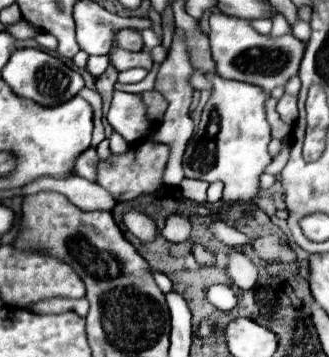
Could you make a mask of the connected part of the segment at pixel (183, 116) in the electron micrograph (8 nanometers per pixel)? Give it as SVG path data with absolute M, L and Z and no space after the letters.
M175 34L173 44L171 44L171 52L169 52L167 60L161 64L159 76L157 76L157 82L155 82L155 90L159 90L169 100L169 108L165 112L165 128L161 130L161 142L171 148L169 160L167 160L167 166L165 166L165 184L169 184L169 186L179 186L179 182L185 178L183 168L181 168L181 158L183 158L185 146L187 146L187 142L193 134L193 120L189 116L189 106L191 106L191 96L193 96L193 88L189 86L189 76L193 72L195 70L189 64L183 38Z

